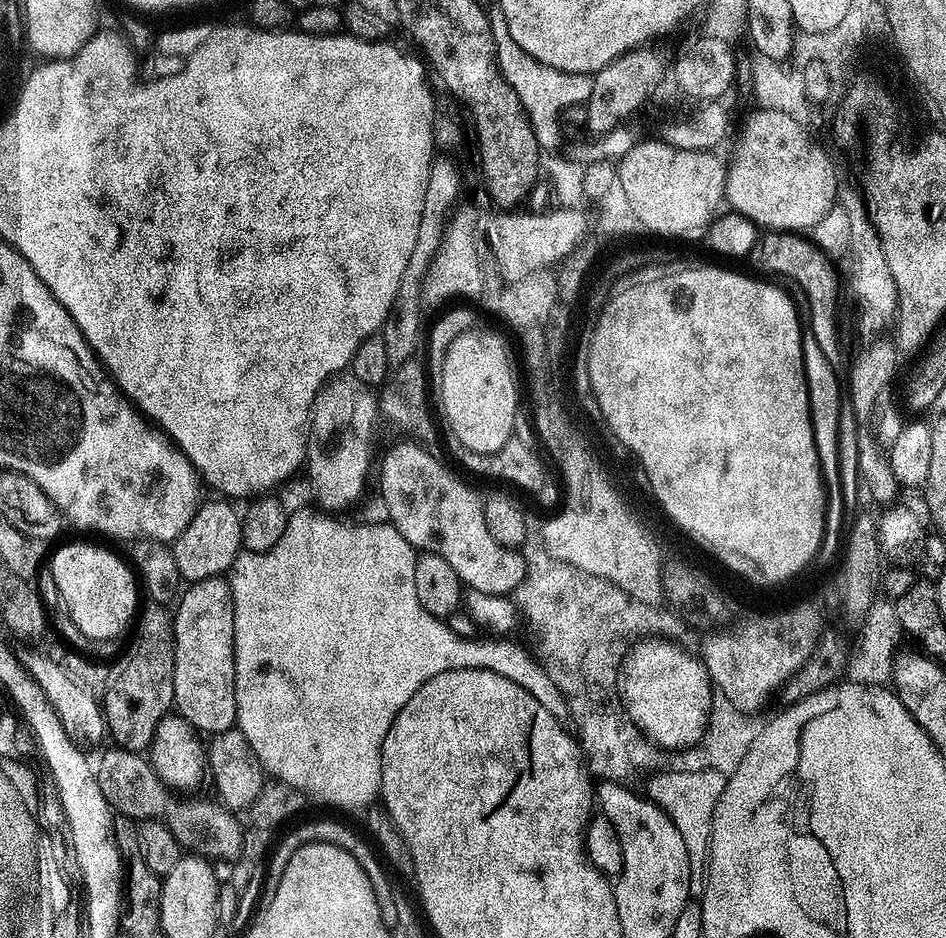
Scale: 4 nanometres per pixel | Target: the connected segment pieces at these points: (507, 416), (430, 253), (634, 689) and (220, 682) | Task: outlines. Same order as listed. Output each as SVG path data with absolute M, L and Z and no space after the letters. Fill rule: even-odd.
M473 330L462 334L458 338L454 338L454 342L450 342L450 346L446 350L445 362L442 366L442 384L438 389L440 395L440 404L444 407L444 416L448 419L451 435L458 438L458 442L462 442L462 446L466 446L475 452L497 452L502 450L502 446L506 446L508 440L513 439L514 416L518 411L516 405L516 376L512 373L512 360L508 357L508 348L504 345L504 340L500 336L495 336L492 332L480 332L481 330Z
M433 159L430 178L426 182L426 198L422 210L422 222L418 222L417 241L414 242L413 253L406 264L406 271L402 274L402 282L399 283L398 294L391 304L390 314L380 331L383 345L386 346L386 358L389 367L400 366L405 360L413 359L415 348L420 334L420 290L424 282L428 266L433 260L434 254L440 248L442 234L446 223L446 214L451 213L457 207L460 196L460 174L451 159ZM444 159L444 160L440 160ZM457 199L457 200L456 200Z
M663 638L639 643L628 649L620 663L616 686L629 721L657 749L685 750L704 739L714 685L699 655Z
M218 575L205 580L191 581L183 589L175 605L172 625L176 639L175 711L200 734L204 732L215 734L233 727L236 722L234 606L227 579L223 575Z

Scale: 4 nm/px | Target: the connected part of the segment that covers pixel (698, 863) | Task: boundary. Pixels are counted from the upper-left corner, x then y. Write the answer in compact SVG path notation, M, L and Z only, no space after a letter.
M715 767L696 769L693 772L673 770L658 772L651 777L653 780L650 799L671 818L674 826L678 826L678 834L682 834L682 842L686 842L686 854L690 854L690 870L692 871L690 897L699 898L703 896L704 884L708 880L708 847L712 837L714 806L718 806L718 798L722 798L722 790L726 786L728 776Z

